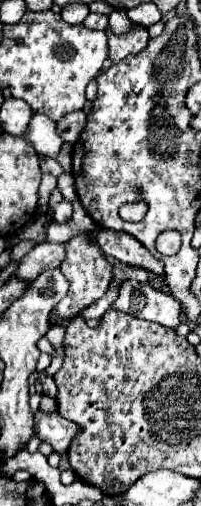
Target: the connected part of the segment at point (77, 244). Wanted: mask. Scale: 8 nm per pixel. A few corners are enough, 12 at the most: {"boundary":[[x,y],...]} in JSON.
{"boundary":[[87,231],[65,243],[71,287],[53,307],[69,321],[107,293],[113,265]]}

